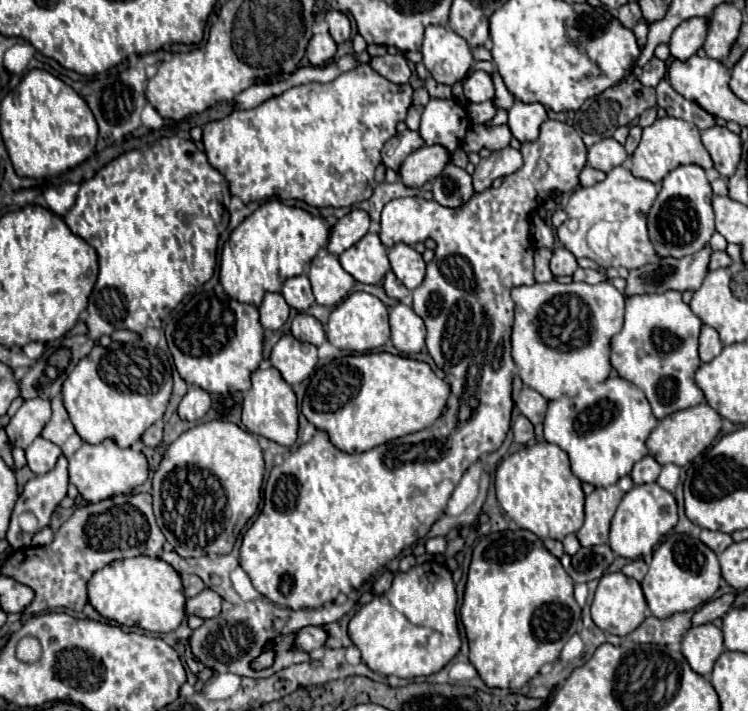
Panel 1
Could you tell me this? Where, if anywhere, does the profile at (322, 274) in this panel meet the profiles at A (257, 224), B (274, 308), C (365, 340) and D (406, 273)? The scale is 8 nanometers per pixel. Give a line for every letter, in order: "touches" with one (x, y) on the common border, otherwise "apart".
A: touches (312, 259)
B: apart
C: touches (344, 299)
D: apart

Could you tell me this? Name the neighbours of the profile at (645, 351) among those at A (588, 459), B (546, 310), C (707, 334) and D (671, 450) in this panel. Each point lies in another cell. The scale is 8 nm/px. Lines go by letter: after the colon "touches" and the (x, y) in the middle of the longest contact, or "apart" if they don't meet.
A: touches (643, 393)
B: touches (617, 333)
C: touches (698, 344)
D: touches (681, 409)

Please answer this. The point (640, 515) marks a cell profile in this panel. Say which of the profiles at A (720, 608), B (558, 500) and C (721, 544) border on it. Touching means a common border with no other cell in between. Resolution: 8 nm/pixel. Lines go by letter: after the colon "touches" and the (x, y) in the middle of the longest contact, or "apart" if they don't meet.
A: apart
B: apart
C: apart

